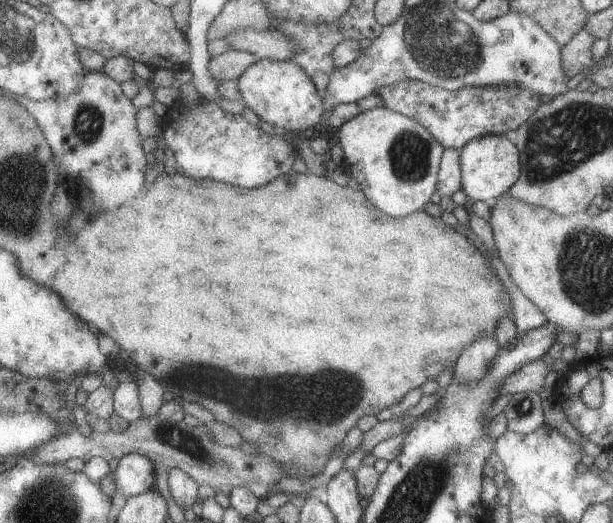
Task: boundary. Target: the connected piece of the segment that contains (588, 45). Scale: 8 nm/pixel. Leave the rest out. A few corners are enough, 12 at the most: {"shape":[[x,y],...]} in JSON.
{"shape":[[583,28],[561,48],[568,79],[593,65],[595,38]]}

